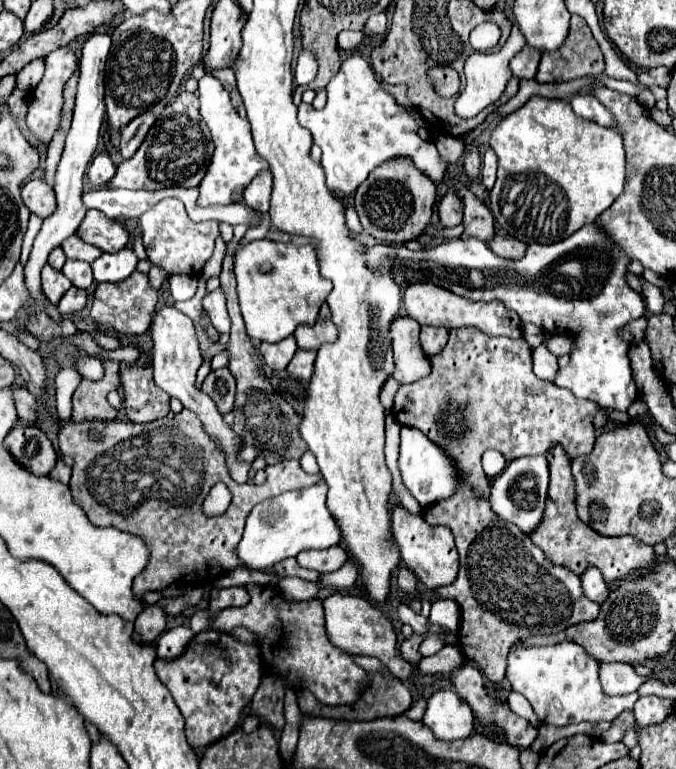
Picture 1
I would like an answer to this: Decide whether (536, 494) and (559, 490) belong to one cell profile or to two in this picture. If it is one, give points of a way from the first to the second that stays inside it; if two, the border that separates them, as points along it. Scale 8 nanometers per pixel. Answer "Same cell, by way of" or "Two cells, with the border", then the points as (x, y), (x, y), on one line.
Two cells, with the border (530, 536), (536, 533), (536, 530), (539, 530), (546, 509), (547, 491), (549, 488), (549, 464), (546, 455)

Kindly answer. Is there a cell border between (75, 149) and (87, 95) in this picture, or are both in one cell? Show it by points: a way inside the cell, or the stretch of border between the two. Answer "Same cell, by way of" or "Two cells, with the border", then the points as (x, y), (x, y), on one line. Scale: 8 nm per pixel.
Same cell, by way of (82, 122)

